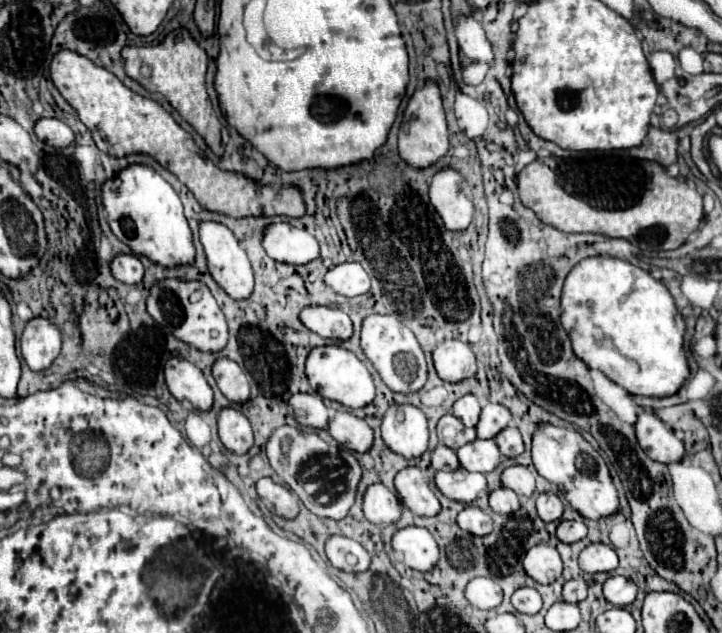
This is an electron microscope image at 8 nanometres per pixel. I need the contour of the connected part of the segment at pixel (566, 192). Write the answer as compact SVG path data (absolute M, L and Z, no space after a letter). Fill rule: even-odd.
M588 151L568 159L546 157L526 165L516 177L516 193L538 219L564 233L602 233L606 237L622 237L646 251L678 249L702 221L702 197L682 179L670 177L666 169L654 161L622 157L618 151Z

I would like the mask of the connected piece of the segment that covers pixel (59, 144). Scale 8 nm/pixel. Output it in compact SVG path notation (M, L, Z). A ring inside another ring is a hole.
M40 119L34 127L36 131L36 137L44 143L48 143L50 147L56 147L56 149L62 149L62 147L68 147L74 143L74 133L72 129L60 121L60 119Z

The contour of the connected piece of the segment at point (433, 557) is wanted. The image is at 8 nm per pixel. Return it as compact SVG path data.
M424 527L400 529L392 539L392 547L396 551L396 559L414 571L426 573L438 565L440 549L432 533Z

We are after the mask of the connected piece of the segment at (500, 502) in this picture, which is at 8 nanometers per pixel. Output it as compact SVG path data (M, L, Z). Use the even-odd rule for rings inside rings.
M500 487L490 493L490 507L496 513L514 513L520 509L518 495L506 487Z

